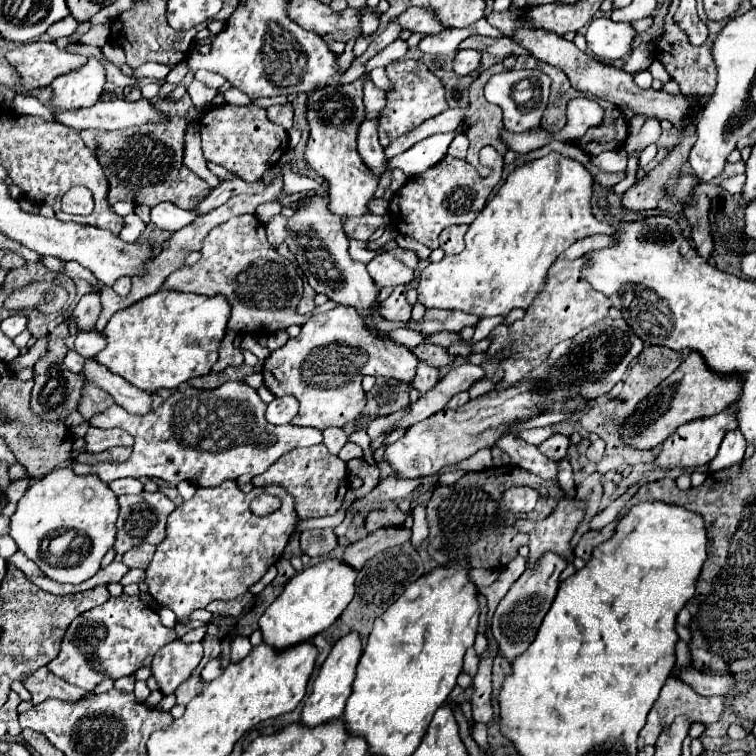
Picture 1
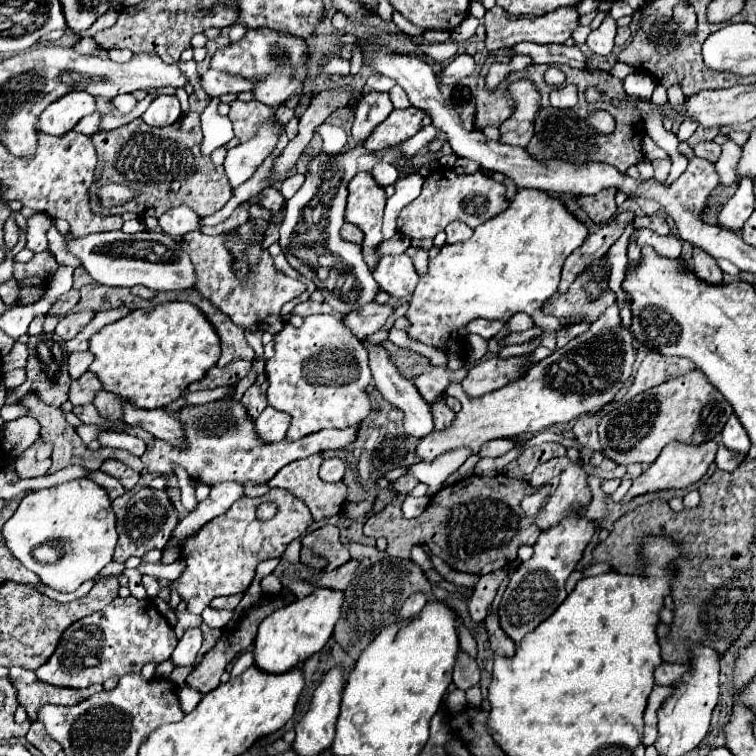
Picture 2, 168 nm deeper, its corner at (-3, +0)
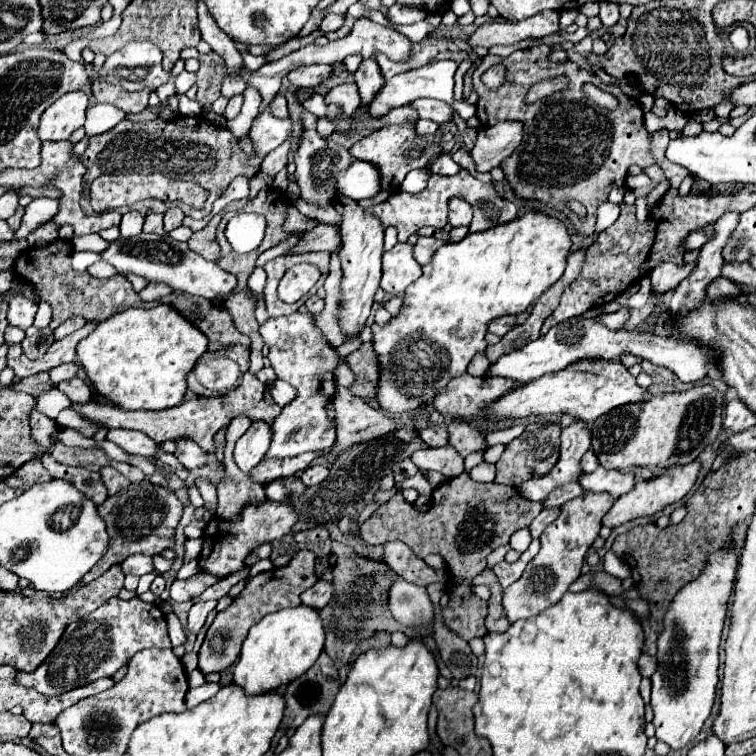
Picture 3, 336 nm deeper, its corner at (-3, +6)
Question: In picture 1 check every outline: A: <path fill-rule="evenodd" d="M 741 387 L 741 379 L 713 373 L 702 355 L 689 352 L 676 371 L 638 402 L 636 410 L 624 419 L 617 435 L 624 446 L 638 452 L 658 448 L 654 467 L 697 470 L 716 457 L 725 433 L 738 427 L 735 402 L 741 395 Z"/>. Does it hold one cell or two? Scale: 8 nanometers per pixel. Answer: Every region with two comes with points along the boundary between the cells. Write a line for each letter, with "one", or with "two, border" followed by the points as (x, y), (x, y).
A: two, border (734, 404), (709, 417), (685, 422), (657, 447)

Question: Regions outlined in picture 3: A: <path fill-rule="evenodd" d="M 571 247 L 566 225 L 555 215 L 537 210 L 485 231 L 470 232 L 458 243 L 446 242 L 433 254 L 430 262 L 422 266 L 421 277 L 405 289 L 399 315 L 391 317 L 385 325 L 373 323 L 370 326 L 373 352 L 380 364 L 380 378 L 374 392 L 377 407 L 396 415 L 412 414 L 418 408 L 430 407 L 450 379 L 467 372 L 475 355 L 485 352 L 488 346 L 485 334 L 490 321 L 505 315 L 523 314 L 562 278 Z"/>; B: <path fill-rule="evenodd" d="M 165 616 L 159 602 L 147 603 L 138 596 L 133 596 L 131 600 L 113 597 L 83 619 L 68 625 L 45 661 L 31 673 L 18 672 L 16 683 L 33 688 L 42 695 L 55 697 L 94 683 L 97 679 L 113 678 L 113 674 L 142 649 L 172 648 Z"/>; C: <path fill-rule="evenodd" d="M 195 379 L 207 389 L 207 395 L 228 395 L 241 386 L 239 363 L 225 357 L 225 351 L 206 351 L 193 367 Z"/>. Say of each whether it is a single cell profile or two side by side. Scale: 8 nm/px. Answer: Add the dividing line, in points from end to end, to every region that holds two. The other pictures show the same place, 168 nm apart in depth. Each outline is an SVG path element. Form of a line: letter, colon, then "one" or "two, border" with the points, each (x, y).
A: one
B: one
C: one

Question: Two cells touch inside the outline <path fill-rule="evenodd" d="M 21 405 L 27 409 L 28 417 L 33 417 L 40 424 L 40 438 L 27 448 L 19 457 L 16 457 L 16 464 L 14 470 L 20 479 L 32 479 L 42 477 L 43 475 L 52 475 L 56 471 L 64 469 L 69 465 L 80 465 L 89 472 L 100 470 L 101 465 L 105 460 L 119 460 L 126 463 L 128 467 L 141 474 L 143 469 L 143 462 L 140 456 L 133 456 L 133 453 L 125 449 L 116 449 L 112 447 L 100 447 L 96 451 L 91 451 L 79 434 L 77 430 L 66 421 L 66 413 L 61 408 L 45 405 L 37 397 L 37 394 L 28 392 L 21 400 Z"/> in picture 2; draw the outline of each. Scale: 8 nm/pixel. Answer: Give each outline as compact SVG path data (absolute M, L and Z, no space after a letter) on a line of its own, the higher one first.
M28 392L24 398L21 400L21 405L27 409L28 417L33 417L40 424L40 438L42 441L53 444L52 456L51 456L51 466L48 469L46 475L52 475L56 471L64 469L69 465L80 465L84 469L88 469L89 472L100 470L101 465L105 460L119 460L126 463L128 467L137 471L137 473L141 474L143 469L143 462L140 459L140 456L133 456L133 453L126 451L125 449L116 449L112 447L100 447L96 451L91 451L88 449L88 446L79 434L77 434L77 430L72 427L66 421L66 413L61 408L52 407L50 405L45 405L42 401L37 397L37 394L33 392Z
M37 439L19 457L16 457L14 470L20 479L32 479L47 474L51 466L53 444Z

